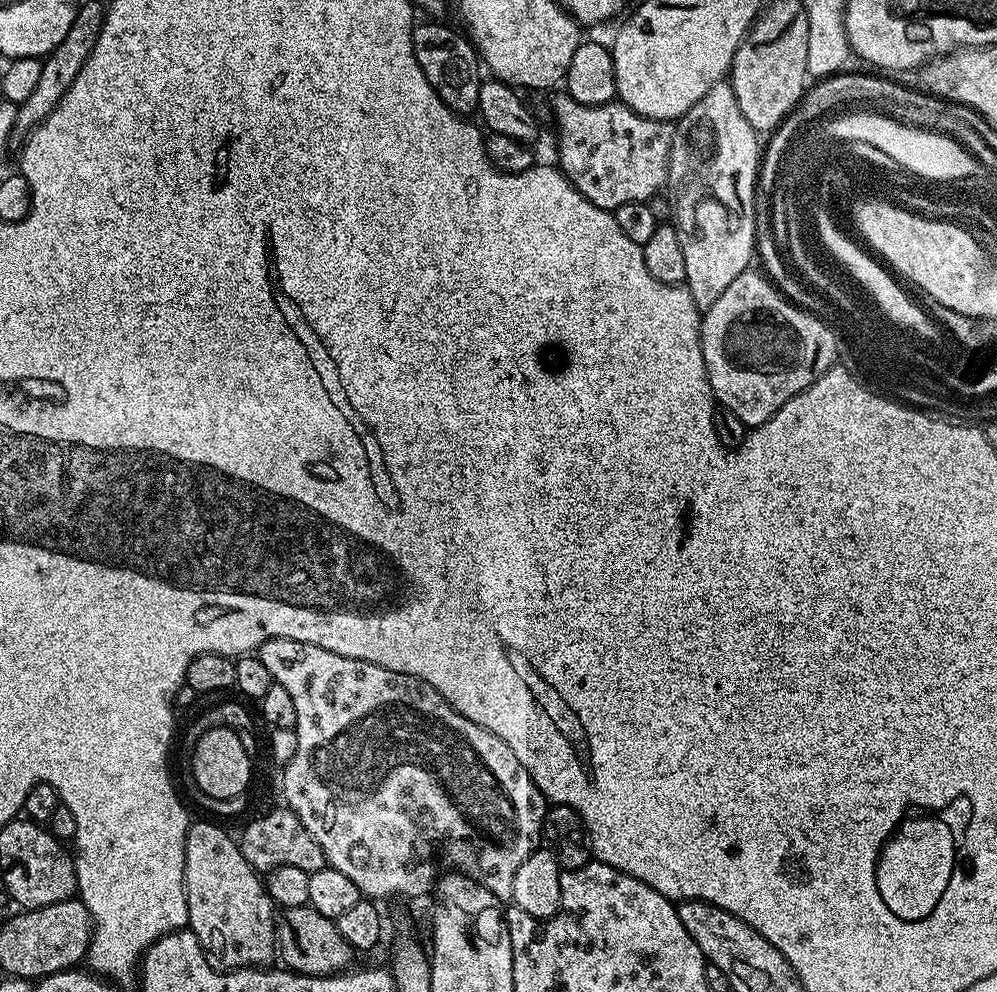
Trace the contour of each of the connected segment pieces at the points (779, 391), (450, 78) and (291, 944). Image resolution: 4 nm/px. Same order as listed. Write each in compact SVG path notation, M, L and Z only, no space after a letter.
M760 270L738 274L738 278L722 290L722 298L718 298L714 306L703 309L700 317L702 358L713 397L719 407L734 410L749 429L767 422L790 398L810 387L818 373L829 371L836 361L837 343L837 333L829 325L791 304Z
M428 22L432 24L417 23L412 30L412 49L418 66L422 66L422 74L426 74L426 82L434 86L438 98L446 102L451 112L468 118L478 109L480 86L482 83L482 61L476 55L467 35L455 32L452 28L440 24L444 22Z
M311 906L283 909L276 921L276 946L279 959L284 959L283 967L303 976L331 976L345 971L353 963L354 950L350 942L338 934L335 920L328 920Z

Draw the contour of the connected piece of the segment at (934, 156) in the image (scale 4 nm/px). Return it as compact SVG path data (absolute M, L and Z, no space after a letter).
M872 110L853 112L856 112L853 116L840 114L836 128L840 128L840 132L848 132L852 142L870 143L889 156L896 156L897 160L904 162L904 170L907 172L934 177L966 177L978 171L978 158L974 158L974 154L970 154L954 138L940 132L927 132L925 128L914 128L910 124L900 124Z

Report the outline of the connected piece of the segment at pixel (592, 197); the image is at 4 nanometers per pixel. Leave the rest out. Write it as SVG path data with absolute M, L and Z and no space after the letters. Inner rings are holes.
M567 94L553 98L552 116L556 119L558 167L594 206L615 210L626 202L647 202L665 187L671 123L639 116L619 102L591 108Z

